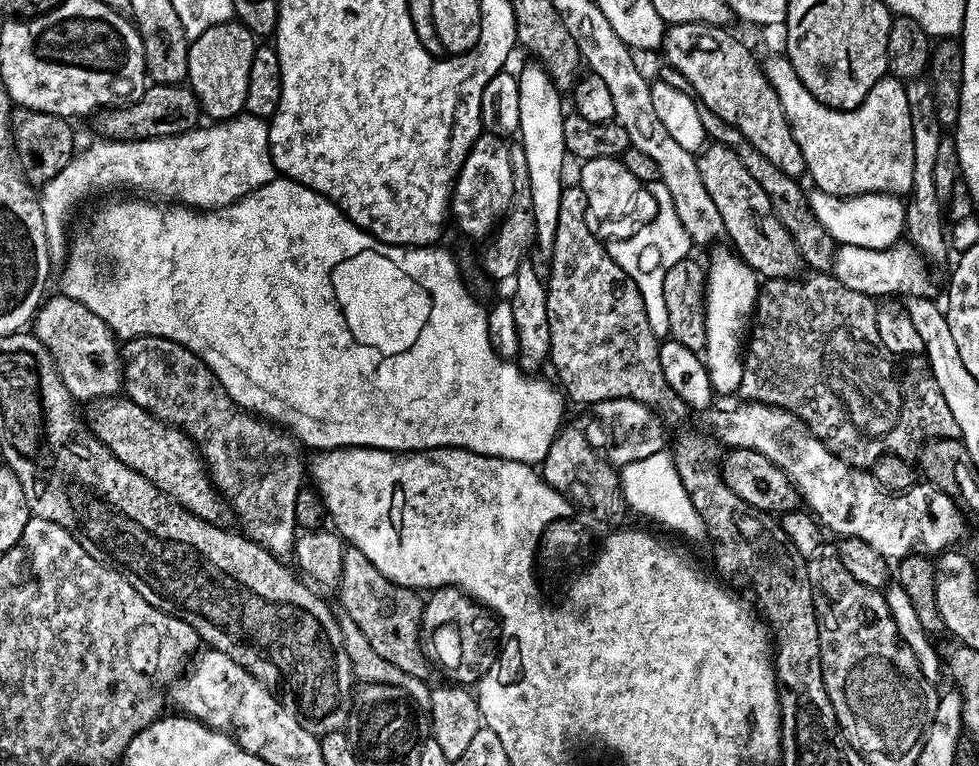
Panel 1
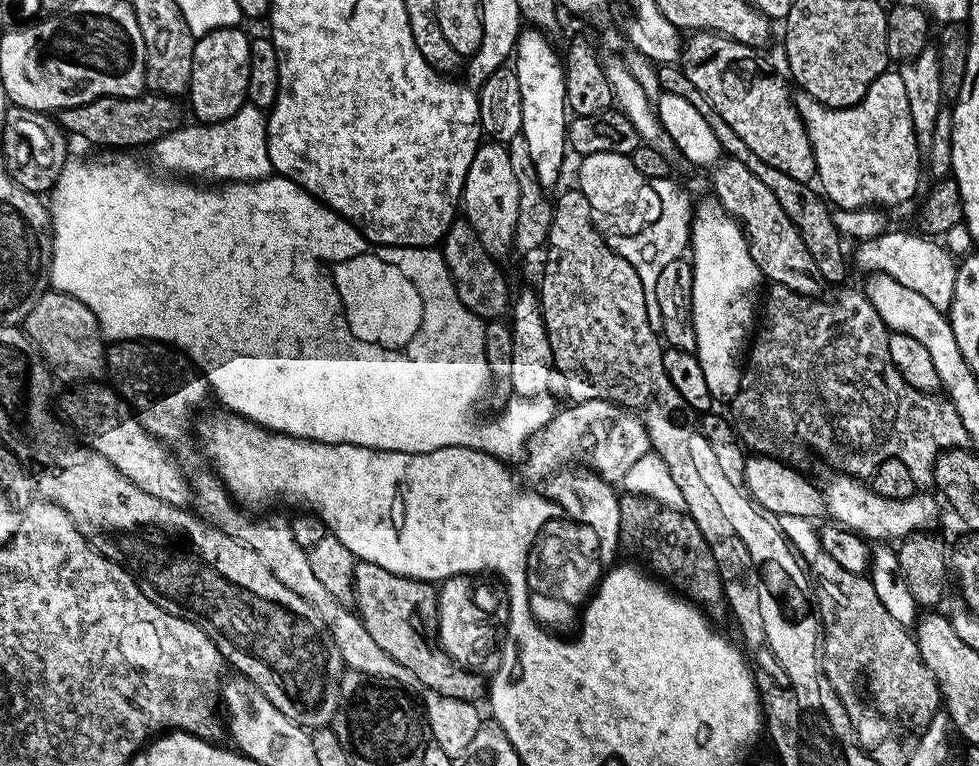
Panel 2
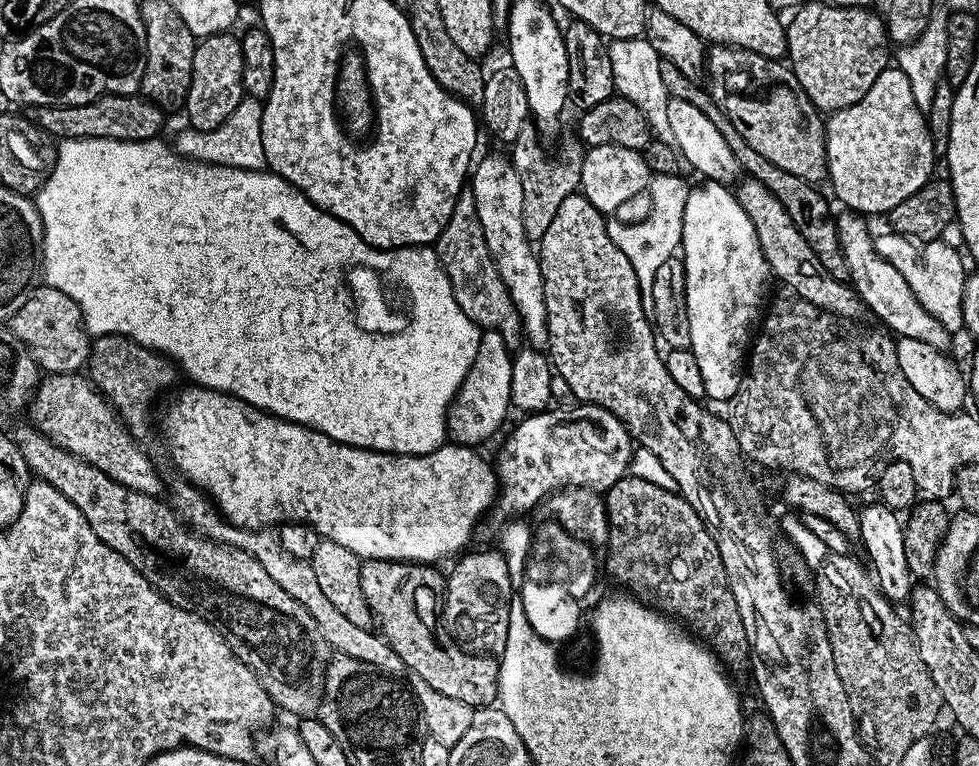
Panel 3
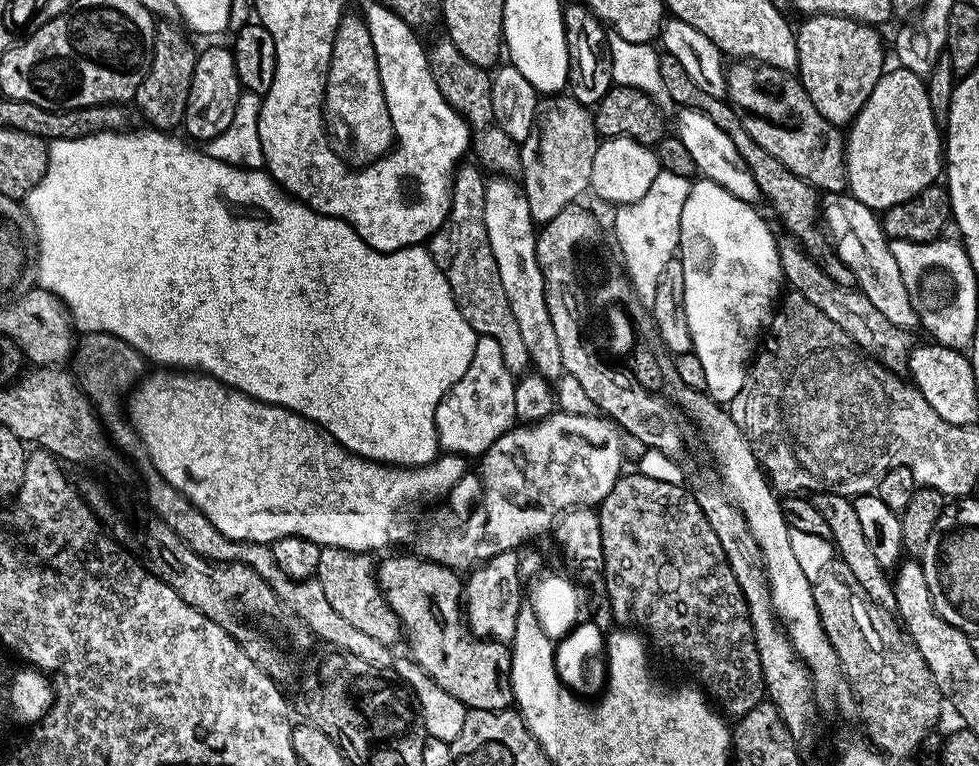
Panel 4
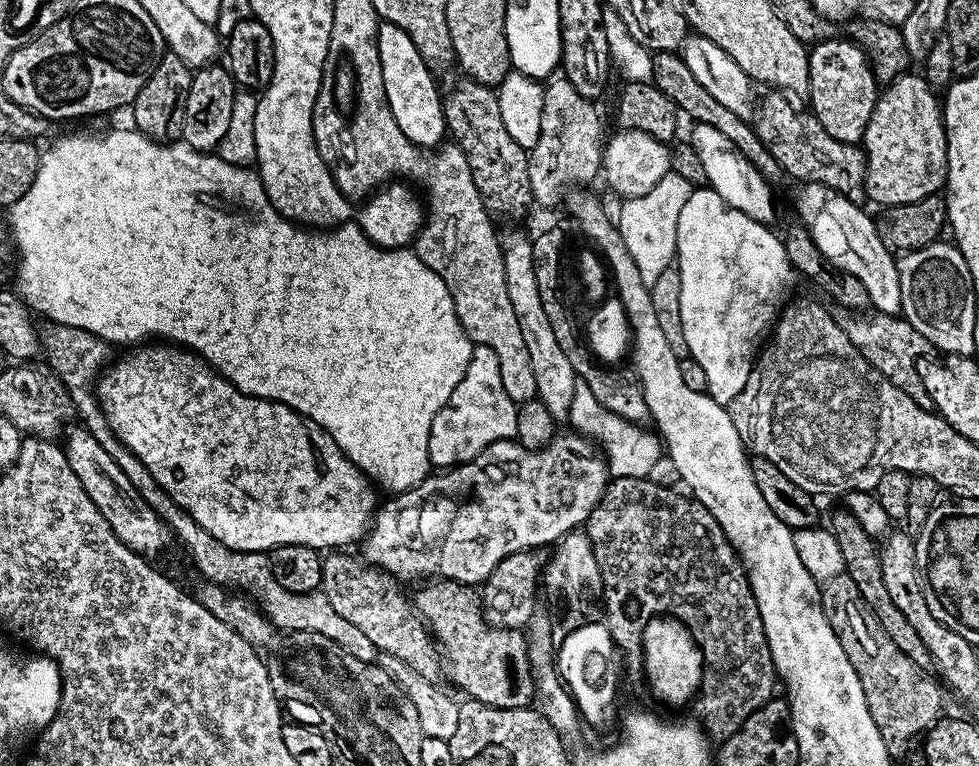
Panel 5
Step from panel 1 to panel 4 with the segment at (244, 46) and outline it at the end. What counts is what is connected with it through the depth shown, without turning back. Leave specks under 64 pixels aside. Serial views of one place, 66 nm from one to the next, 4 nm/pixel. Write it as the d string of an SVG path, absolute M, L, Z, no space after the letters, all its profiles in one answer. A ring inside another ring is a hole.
M226 46L226 48L208 48L205 52L201 51L196 57L194 78L188 91L182 125L183 135L185 137L193 136L193 138L188 138L193 141L201 140L201 142L218 138L218 134L222 134L222 130L226 130L226 126L230 126L230 122L234 118L234 106L238 106L241 91L233 49Z

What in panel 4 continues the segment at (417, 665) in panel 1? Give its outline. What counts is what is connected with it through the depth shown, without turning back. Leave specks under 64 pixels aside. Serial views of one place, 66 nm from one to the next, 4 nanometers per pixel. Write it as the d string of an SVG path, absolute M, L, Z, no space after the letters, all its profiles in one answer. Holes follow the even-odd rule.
M419 555L388 556L379 561L376 580L390 610L400 619L411 659L446 694L454 694L468 709L503 712L513 707L512 650L507 643L472 635L462 615L464 588L457 569Z

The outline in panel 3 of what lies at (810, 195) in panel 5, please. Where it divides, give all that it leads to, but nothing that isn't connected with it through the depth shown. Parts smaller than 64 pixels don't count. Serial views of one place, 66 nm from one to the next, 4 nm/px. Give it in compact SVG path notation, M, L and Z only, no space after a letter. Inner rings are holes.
M848 210L844 214L844 221L841 219L838 224L840 246L844 249L844 257L853 277L859 280L860 276L860 284L855 285L855 290L864 301L865 309L871 315L873 312L890 331L896 332L897 337L909 336L927 344L944 346L943 344L950 340L950 333L940 325L939 320L933 318L924 309L922 302L918 302L906 278L902 278L902 274L898 274L896 267L884 260L877 252L874 236L868 233L867 222L869 221L863 215L853 211Z

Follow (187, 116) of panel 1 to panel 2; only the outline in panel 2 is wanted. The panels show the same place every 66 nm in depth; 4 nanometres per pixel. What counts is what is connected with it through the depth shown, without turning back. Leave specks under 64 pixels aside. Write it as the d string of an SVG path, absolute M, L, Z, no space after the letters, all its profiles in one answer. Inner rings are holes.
M150 91L139 96L99 96L97 100L73 108L59 109L58 124L65 133L73 137L81 136L88 144L97 144L100 148L132 150L128 148L155 145L163 136L181 127L180 103L179 99Z

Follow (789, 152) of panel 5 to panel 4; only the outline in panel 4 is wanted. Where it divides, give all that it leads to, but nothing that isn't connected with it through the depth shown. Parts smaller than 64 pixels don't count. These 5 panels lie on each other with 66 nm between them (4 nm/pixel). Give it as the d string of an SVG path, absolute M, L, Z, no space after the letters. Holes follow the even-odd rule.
M736 62L727 69L727 99L740 113L744 122L754 122L761 129L768 128L784 136L793 136L804 144L804 152L796 156L800 165L794 171L798 178L824 194L840 194L845 191L845 139L837 125L830 123L810 102L806 90L793 73L779 72L765 64L755 62Z

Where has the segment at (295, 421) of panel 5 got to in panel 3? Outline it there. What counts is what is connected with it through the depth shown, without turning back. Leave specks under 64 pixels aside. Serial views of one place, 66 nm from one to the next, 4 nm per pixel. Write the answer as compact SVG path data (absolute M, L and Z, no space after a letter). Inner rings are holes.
M188 386L180 392L177 400L168 404L164 412L164 440L172 451L172 460L177 464L179 475L195 484L212 497L220 513L232 524L233 528L247 528L249 530L268 530L281 522L295 522L309 524L321 538L338 542L338 546L346 546L356 556L364 560L407 560L409 564L439 565L439 560L447 556L456 558L469 547L472 540L472 531L476 528L476 519L495 505L498 500L498 481L496 469L479 456L475 447L445 442L430 454L421 456L403 456L397 452L375 452L369 448L355 448L349 444L340 444L334 438L322 434L317 428L307 428L304 424L295 424L293 420L284 420L281 416L272 416L261 408L250 406L237 396L229 396L226 392L219 392L213 388Z

